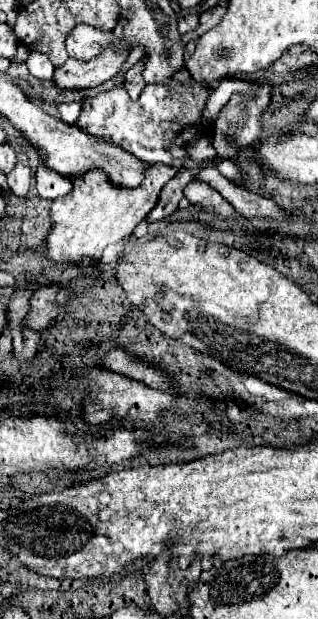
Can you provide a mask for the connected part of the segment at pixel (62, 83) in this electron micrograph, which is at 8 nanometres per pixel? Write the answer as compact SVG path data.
M105 52L105 56L99 56L99 60L89 62L69 58L63 66L55 68L53 88L57 92L87 90L111 80L121 70L121 66L121 60L117 60L113 52Z

